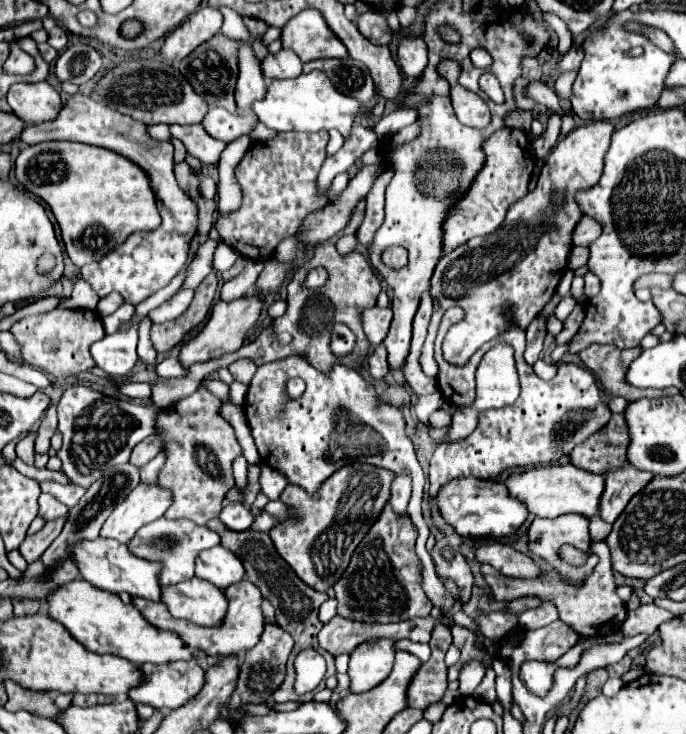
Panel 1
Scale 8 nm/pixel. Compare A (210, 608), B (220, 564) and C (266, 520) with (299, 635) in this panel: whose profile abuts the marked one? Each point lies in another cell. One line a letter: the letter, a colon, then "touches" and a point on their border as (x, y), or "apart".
A: apart
B: touches (236, 556)
C: touches (259, 530)

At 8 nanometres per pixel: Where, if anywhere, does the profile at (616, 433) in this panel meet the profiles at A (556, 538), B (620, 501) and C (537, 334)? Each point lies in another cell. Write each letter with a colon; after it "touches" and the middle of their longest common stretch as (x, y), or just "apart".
A: apart
B: touches (614, 467)
C: apart

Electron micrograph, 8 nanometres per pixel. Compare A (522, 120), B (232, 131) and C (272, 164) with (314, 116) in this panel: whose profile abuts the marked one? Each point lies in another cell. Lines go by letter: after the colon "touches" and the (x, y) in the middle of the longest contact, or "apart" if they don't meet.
A: apart
B: touches (255, 113)
C: touches (303, 131)

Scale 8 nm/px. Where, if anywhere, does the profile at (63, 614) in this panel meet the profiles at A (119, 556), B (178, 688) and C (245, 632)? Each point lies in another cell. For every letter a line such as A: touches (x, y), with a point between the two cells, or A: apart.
A: touches (98, 587)
B: touches (166, 661)
C: touches (160, 629)

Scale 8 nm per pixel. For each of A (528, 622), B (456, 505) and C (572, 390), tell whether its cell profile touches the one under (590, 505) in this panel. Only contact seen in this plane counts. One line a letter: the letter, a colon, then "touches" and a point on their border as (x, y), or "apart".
A: apart
B: touches (514, 497)
C: touches (533, 466)

